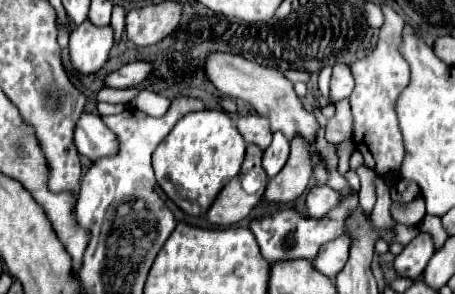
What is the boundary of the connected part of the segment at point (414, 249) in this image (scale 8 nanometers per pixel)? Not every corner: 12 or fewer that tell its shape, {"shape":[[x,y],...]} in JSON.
{"shape":[[420,232],[396,256],[400,276],[418,278],[432,254],[434,240]]}

